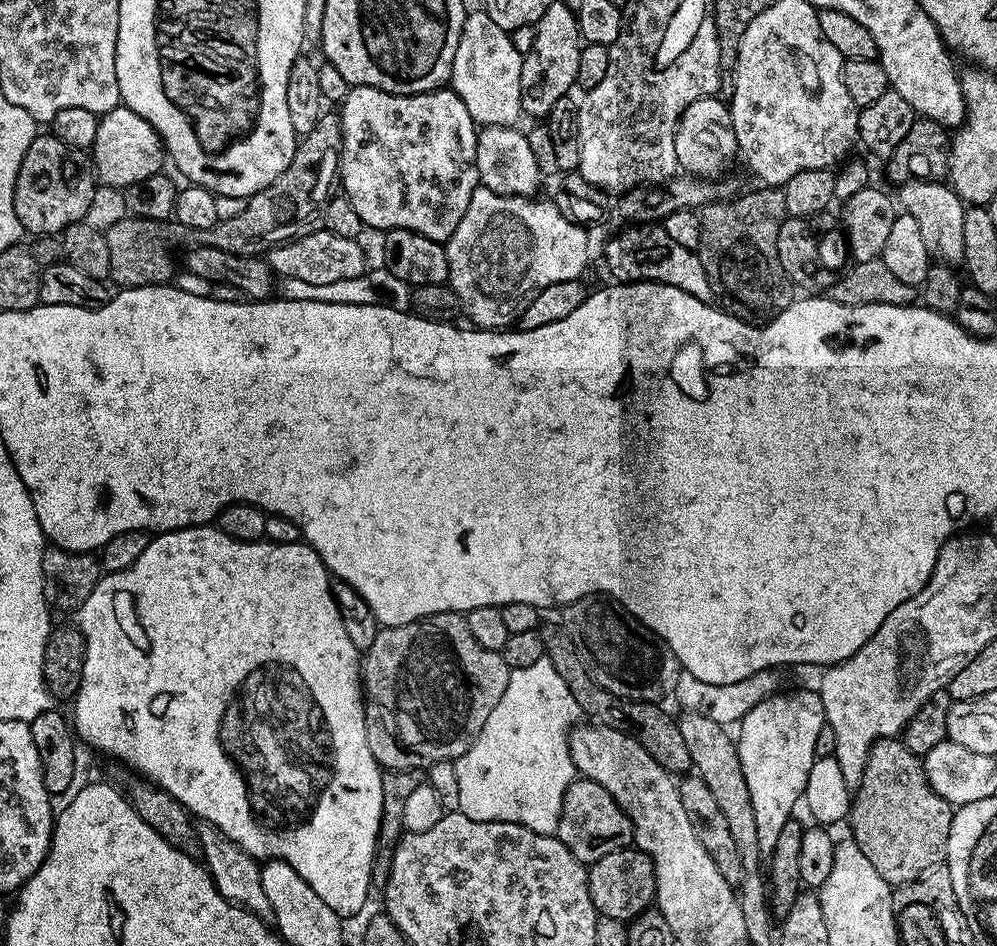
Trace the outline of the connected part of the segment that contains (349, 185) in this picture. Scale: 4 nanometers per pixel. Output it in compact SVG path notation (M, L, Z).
M358 84L349 87L346 98L339 105L338 115L342 122L342 142L344 143L340 148L338 180L341 185L344 183L343 195L350 202L350 206L354 206L354 210L358 214L360 221L363 222L365 229L380 228L379 230L387 230L389 228L405 228L411 232L422 234L431 240L447 242L454 234L454 230L458 230L458 222L462 222L462 214L466 214L466 206L470 206L470 198L480 184L480 175L476 165L476 134L478 125L470 118L470 110L466 110L462 98L458 98L458 94L451 90L437 90L435 92L414 94L413 96L399 96L398 94L390 94L377 88Z

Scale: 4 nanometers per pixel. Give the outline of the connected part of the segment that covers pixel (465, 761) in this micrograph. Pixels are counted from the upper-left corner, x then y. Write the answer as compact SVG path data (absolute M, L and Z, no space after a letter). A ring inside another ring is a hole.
M543 659L533 662L531 666L511 669L506 690L502 690L498 706L490 710L486 726L482 726L470 750L466 750L466 754L454 761L455 774L458 776L459 811L475 821L508 821L526 826L535 833L553 835L562 810L562 798L578 776L570 754L568 734L581 716L581 710L570 694L570 688L550 661Z

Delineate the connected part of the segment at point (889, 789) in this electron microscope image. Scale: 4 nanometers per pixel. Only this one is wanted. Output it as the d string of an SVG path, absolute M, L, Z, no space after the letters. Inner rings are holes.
M903 739L878 740L872 745L862 774L862 782L854 792L850 809L850 821L852 820L850 836L855 840L858 850L866 854L870 866L874 866L878 874L882 874L884 881L893 886L909 884L918 879L922 873L945 863L953 811L953 805L947 804L932 789L924 773L921 757L915 756L904 745Z

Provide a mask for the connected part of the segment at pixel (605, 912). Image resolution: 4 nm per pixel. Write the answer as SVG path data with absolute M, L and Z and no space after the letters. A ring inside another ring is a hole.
M635 846L614 850L614 854L598 858L588 868L588 889L600 916L631 922L649 911L656 899L656 875L652 860Z

